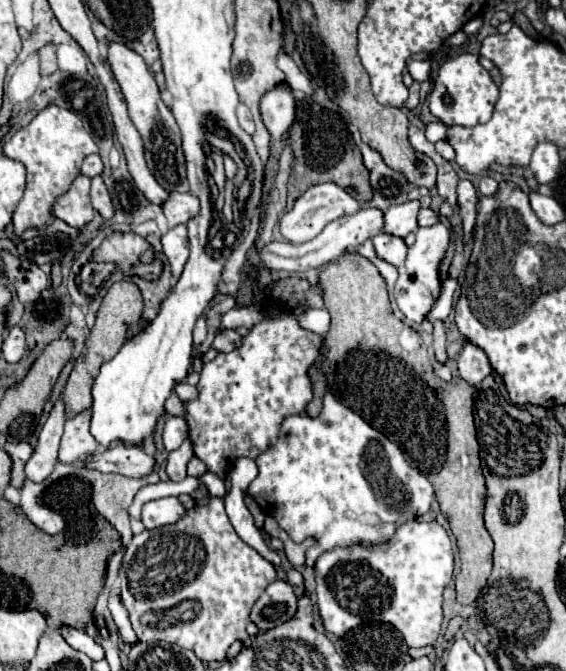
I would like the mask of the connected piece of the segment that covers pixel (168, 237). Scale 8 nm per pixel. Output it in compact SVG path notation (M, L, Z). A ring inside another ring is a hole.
M178 224L174 226L168 234L162 236L162 248L164 256L172 268L172 274L178 278L186 260L188 260L188 236L186 236L186 226Z

